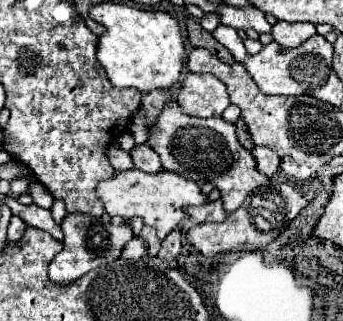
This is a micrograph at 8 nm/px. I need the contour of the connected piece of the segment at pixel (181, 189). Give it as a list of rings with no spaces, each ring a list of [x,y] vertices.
[[[137,168],[131,170],[121,170],[115,172],[113,178],[107,178],[97,184],[97,196],[101,198],[105,210],[109,216],[121,216],[123,220],[129,220],[133,216],[143,218],[147,226],[153,226],[157,230],[159,240],[163,240],[173,228],[181,224],[185,218],[183,208],[185,206],[195,206],[207,202],[207,198],[201,194],[197,182],[187,180],[175,172],[141,172]]]

